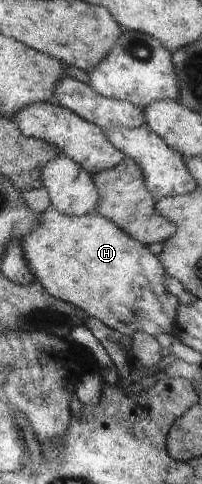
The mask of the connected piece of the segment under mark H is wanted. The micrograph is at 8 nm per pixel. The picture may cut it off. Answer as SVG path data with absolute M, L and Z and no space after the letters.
M48 208L41 213L39 218L37 218L37 226L35 226L35 230L31 232L31 236L23 242L22 249L23 252L25 252L25 260L27 260L29 268L33 270L35 278L45 286L45 290L51 296L73 304L73 306L83 310L87 316L93 316L94 318L97 318L97 320L101 320L101 322L103 322L105 326L111 328L111 330L115 330L115 332L119 332L119 334L123 334L123 336L131 337L132 334L137 331L156 336L159 334L172 333L173 330L177 328L177 307L179 300L165 288L164 283L166 273L163 264L159 264L159 262L161 262L159 256L153 256L153 254L151 254L151 258L149 258L150 253L148 246L141 244L139 240L135 240L135 238L131 238L131 236L127 236L125 230L121 230L117 224L109 222L109 219L99 215L97 212L91 212L89 214L84 214L83 216L71 216L61 214L53 208Z

